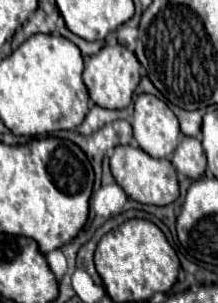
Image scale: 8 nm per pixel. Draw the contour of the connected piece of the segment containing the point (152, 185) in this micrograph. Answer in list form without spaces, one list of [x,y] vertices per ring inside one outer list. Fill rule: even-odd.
[[[116,146],[110,156],[110,168],[116,182],[122,186],[122,190],[136,202],[142,204],[156,204],[166,206],[178,198],[178,176],[176,168],[166,158],[152,158],[144,150],[134,146]]]

